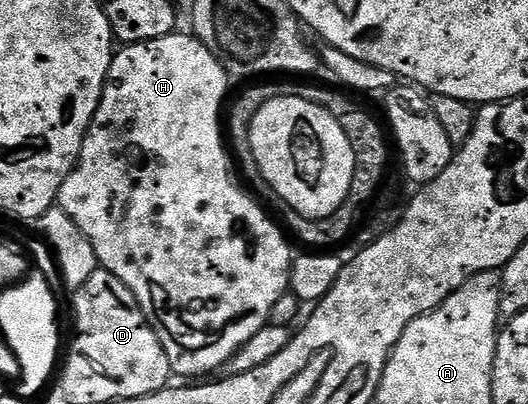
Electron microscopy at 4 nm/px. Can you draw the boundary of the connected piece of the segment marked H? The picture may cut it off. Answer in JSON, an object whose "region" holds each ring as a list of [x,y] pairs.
{"region":[[[172,34],[156,40],[146,40],[140,44],[129,44],[120,47],[112,55],[103,97],[83,139],[79,160],[69,178],[65,178],[61,186],[57,204],[65,210],[65,214],[69,214],[69,218],[73,218],[73,222],[77,222],[81,234],[89,238],[89,243],[93,245],[93,254],[97,254],[99,259],[100,269],[121,278],[121,282],[129,286],[169,358],[172,373],[176,377],[207,378],[210,377],[207,376],[210,372],[215,372],[218,368],[220,371],[233,358],[233,354],[237,354],[237,350],[241,350],[241,346],[245,346],[249,338],[253,338],[253,334],[257,334],[257,330],[261,330],[270,321],[277,298],[281,298],[289,291],[293,251],[291,252],[290,246],[287,245],[288,237],[284,229],[268,215],[264,205],[254,195],[246,191],[243,193],[231,177],[233,164],[225,147],[221,116],[219,120],[219,111],[222,110],[223,99],[227,96],[227,80],[229,81],[229,74],[223,68],[223,61],[217,59],[200,40],[195,39],[194,35],[179,35]]]}

